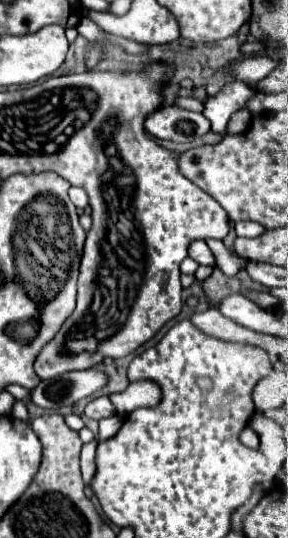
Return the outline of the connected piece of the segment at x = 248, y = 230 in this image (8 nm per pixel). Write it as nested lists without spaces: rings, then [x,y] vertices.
[[[239,221],[235,223],[235,231],[237,231],[237,237],[259,237],[265,229],[253,221]]]

